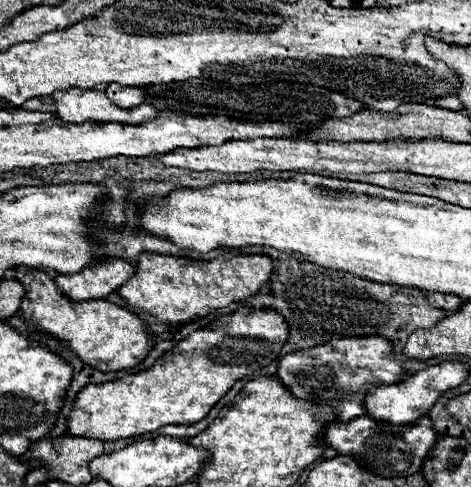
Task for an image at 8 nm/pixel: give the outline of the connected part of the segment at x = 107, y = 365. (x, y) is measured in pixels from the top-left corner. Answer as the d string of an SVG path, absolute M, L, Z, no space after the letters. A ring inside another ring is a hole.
M18 267L16 279L26 289L26 295L20 305L26 323L32 327L42 327L44 331L64 341L84 363L92 365L94 369L104 371L132 369L138 363L142 363L156 345L154 331L148 329L146 323L136 313L118 307L108 299L92 299L80 303L72 301L60 293L56 281L48 273L32 267Z

